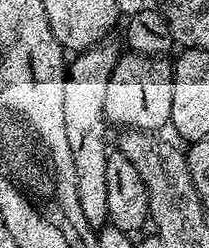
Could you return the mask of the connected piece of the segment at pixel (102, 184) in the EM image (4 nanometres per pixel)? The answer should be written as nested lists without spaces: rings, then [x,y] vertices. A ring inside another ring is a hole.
[[[113,40],[98,42],[91,49],[83,49],[75,61],[69,62],[64,83],[64,131],[68,135],[68,147],[72,151],[72,163],[76,163],[76,192],[80,199],[80,208],[84,210],[84,219],[88,219],[90,228],[97,231],[110,220],[108,215],[108,187],[106,185],[108,168],[108,146],[106,129],[108,122],[104,115],[104,91],[108,91],[108,79],[120,56],[120,49],[113,45]]]

